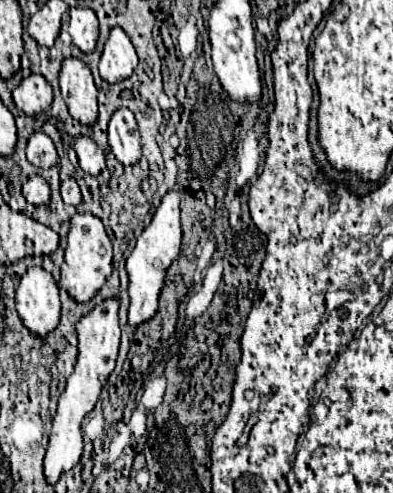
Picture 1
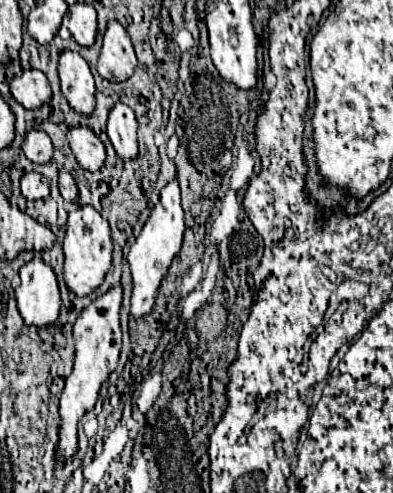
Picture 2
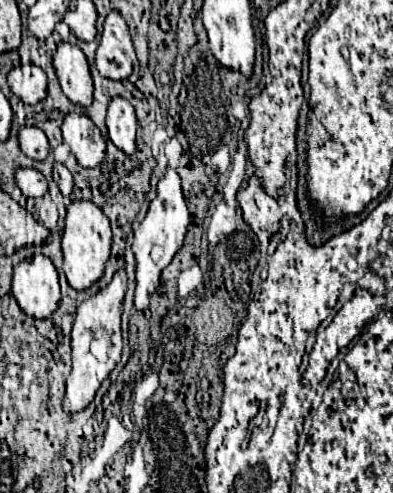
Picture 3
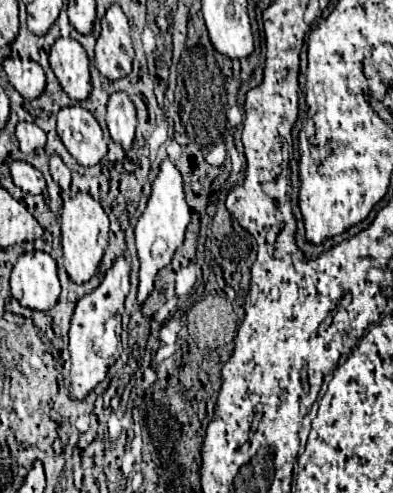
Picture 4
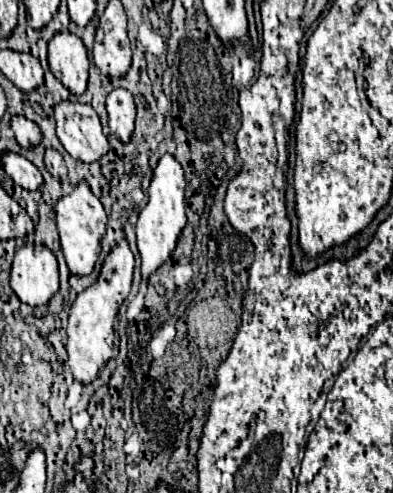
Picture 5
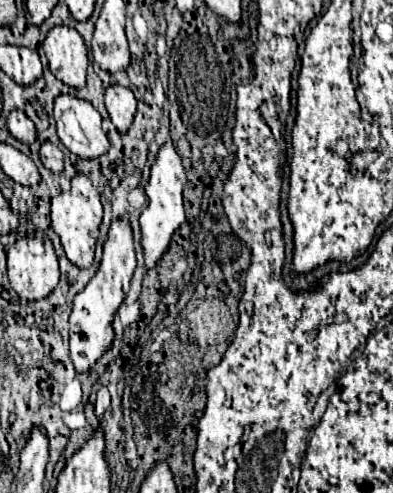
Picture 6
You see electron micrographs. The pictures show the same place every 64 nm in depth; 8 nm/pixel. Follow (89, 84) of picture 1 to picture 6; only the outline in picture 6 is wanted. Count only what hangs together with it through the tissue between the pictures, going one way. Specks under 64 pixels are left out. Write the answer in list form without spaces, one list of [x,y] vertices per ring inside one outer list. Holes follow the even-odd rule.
[[[54,26],[46,40],[44,52],[50,62],[50,72],[70,88],[82,88],[86,84],[88,50],[82,36],[68,26]]]

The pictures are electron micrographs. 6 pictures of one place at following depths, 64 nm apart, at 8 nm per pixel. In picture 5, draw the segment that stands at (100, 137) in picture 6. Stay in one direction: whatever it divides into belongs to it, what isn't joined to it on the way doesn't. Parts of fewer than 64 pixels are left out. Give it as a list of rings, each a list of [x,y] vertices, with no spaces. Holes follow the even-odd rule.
[[[60,102],[54,108],[54,116],[58,122],[56,136],[72,158],[92,164],[110,150],[108,138],[102,134],[102,124],[92,106]]]

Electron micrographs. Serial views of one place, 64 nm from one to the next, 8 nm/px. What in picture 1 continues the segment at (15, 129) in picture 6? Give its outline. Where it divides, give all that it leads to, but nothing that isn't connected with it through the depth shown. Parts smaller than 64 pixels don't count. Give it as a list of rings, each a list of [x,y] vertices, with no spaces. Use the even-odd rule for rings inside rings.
[[[44,132],[32,134],[32,138],[28,140],[28,146],[26,146],[26,156],[38,168],[52,168],[58,164],[56,148]]]

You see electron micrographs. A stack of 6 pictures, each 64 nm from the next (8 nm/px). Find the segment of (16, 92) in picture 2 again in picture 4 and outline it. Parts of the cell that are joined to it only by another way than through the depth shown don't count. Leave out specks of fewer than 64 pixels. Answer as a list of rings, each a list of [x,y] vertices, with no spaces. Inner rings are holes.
[[[6,58],[4,60],[4,72],[8,76],[8,82],[24,96],[24,98],[36,98],[44,92],[46,76],[40,64],[34,60],[22,60],[22,58]]]

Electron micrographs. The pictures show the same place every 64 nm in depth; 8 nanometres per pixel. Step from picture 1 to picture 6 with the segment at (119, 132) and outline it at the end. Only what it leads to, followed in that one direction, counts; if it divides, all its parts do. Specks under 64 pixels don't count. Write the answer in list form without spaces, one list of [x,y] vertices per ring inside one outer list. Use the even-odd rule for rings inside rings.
[[[114,84],[114,86],[106,88],[104,100],[106,100],[106,110],[110,114],[112,124],[116,126],[118,132],[124,134],[132,126],[132,120],[136,114],[136,98],[134,98],[132,90],[126,86]]]

